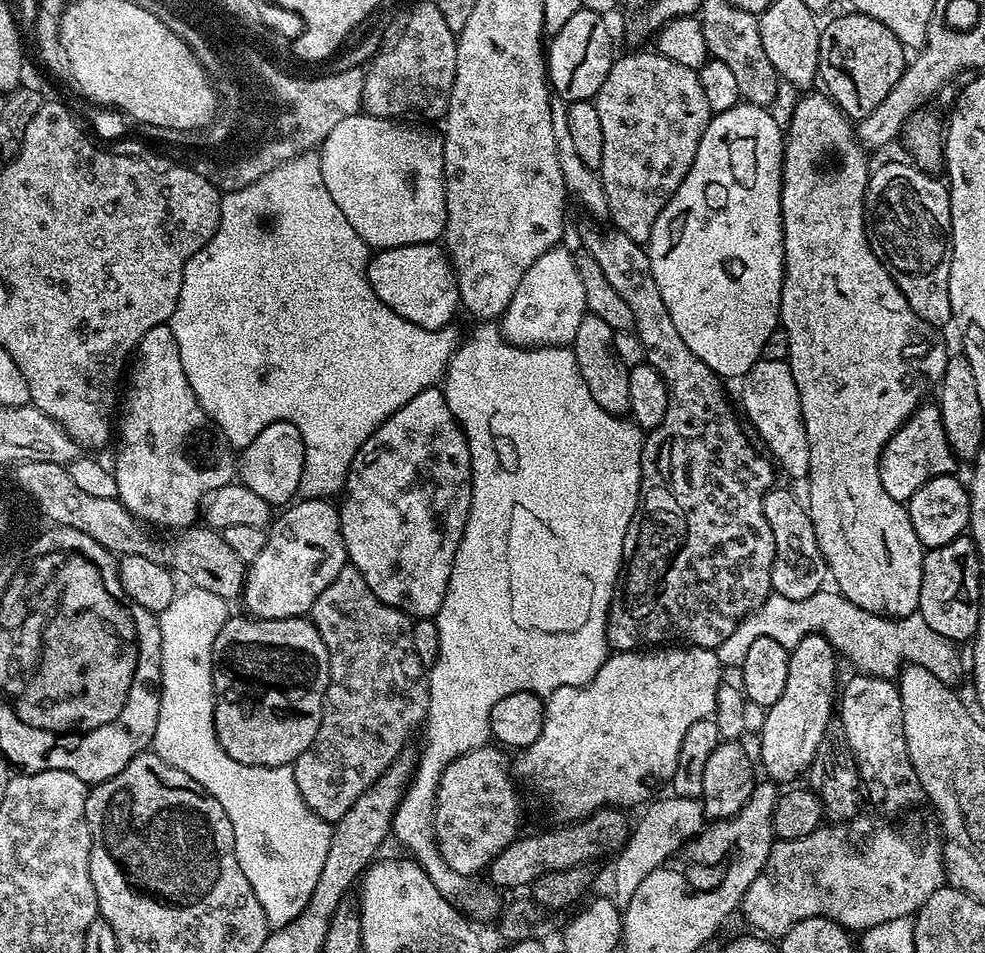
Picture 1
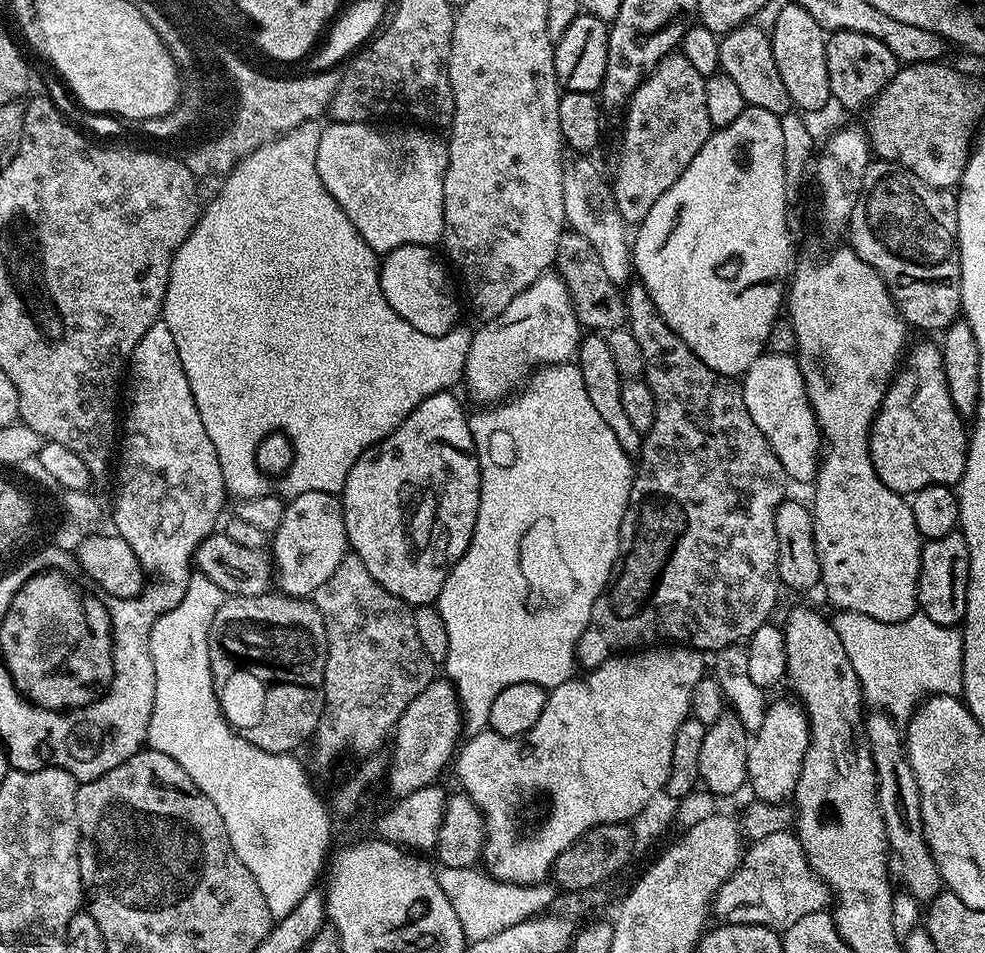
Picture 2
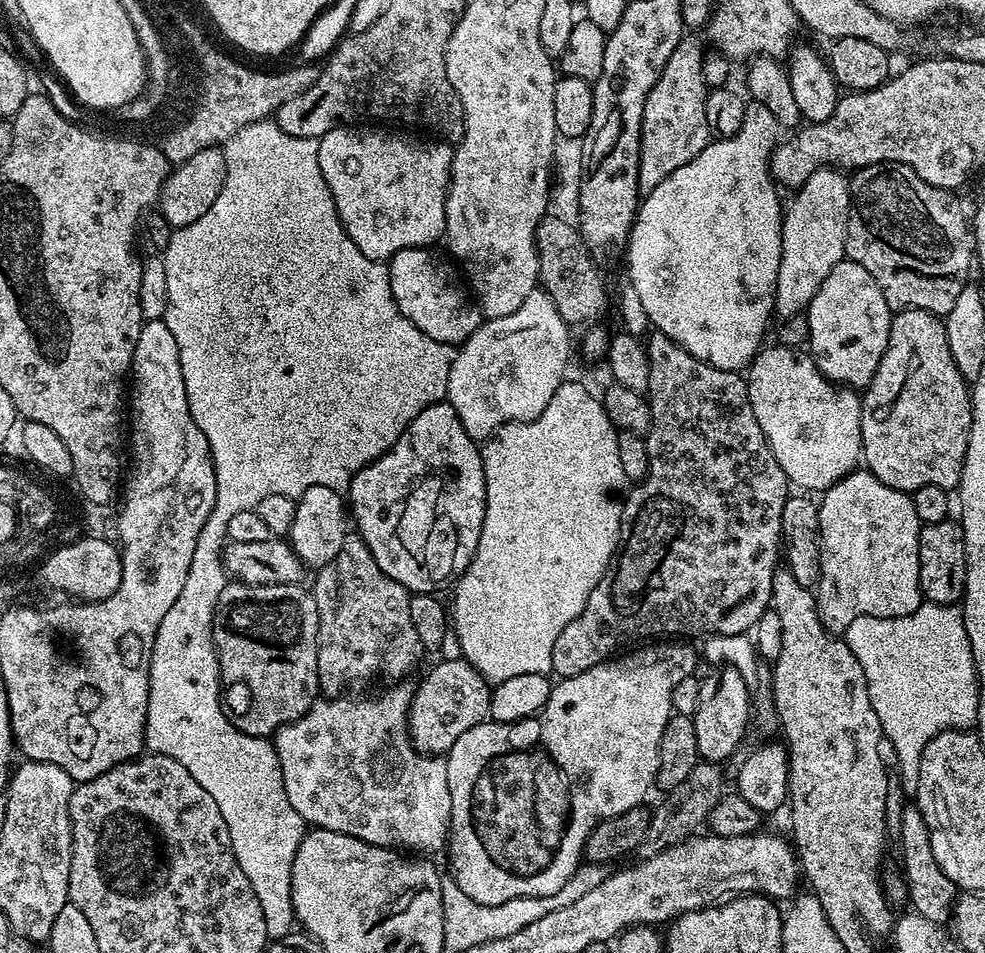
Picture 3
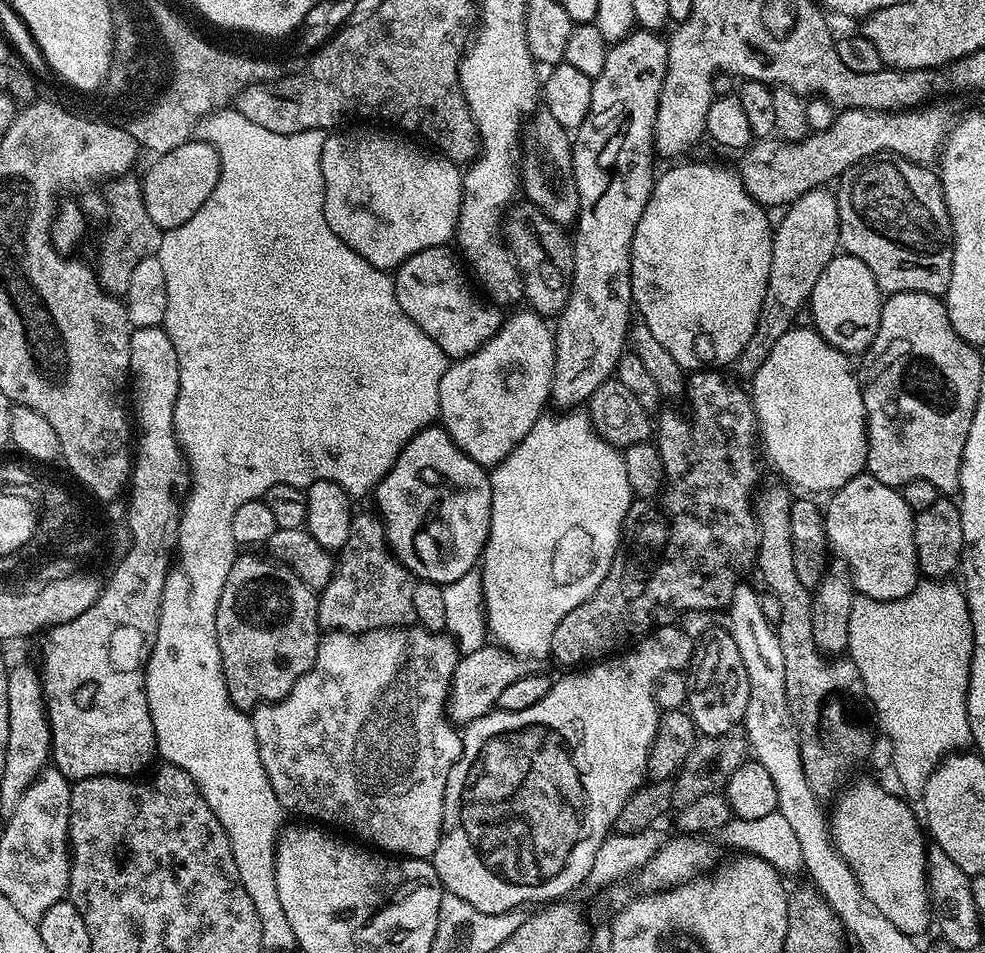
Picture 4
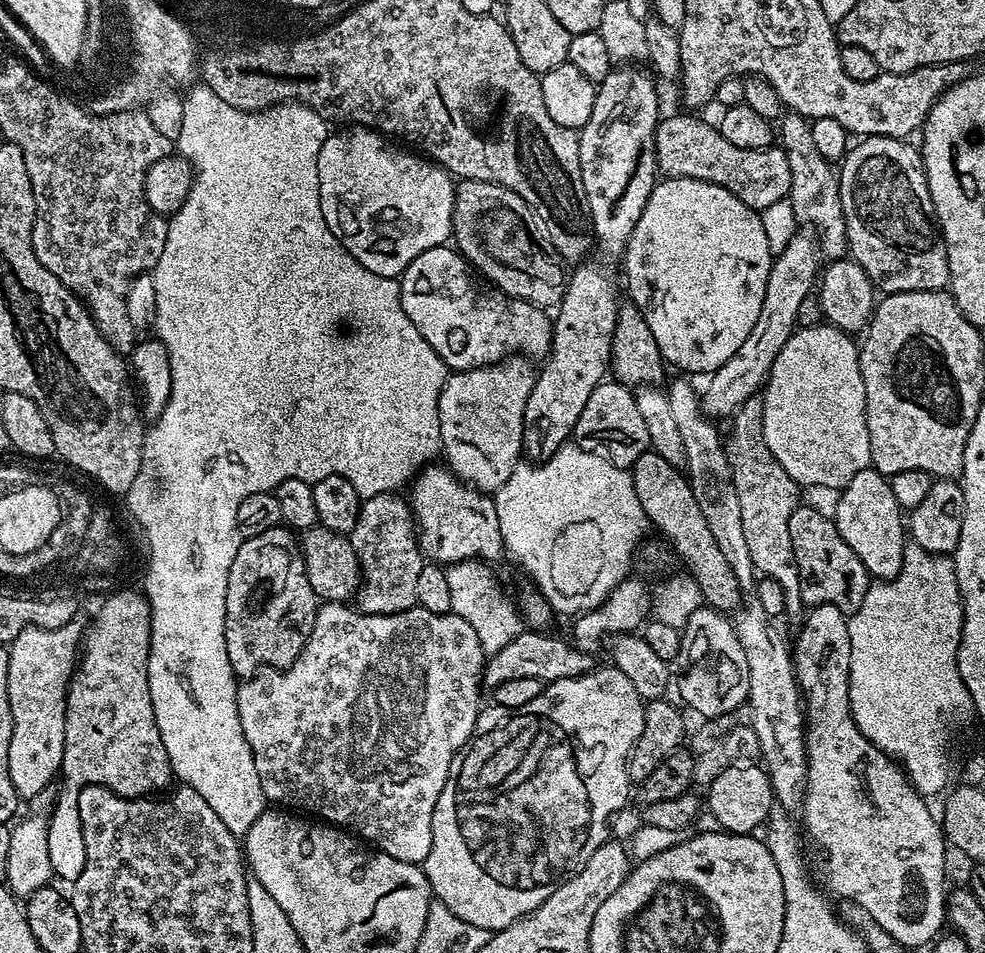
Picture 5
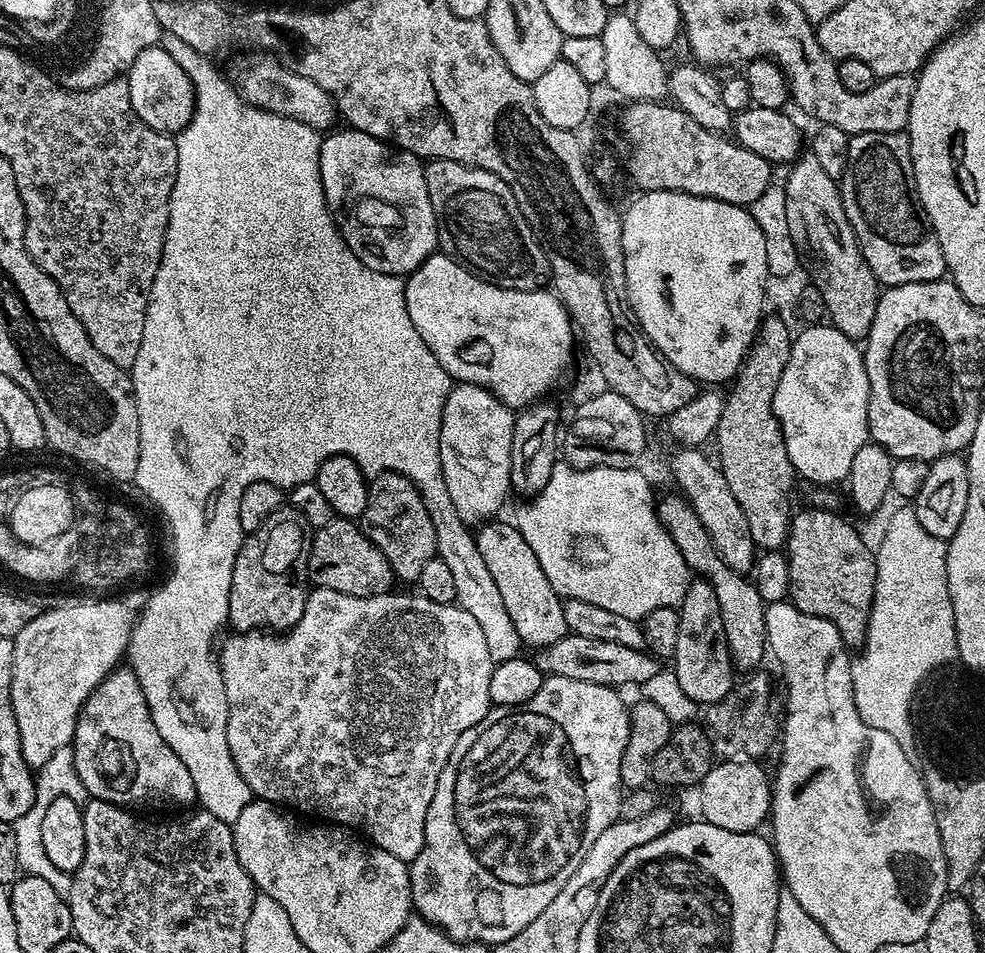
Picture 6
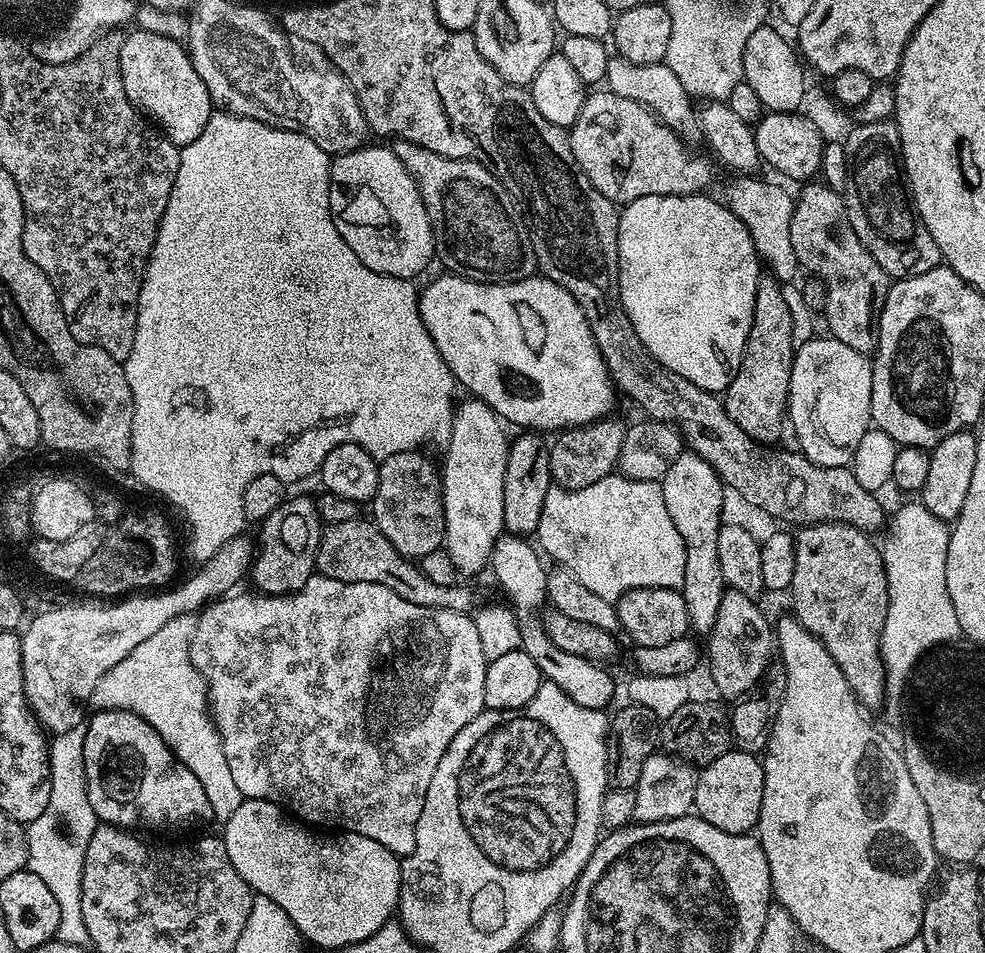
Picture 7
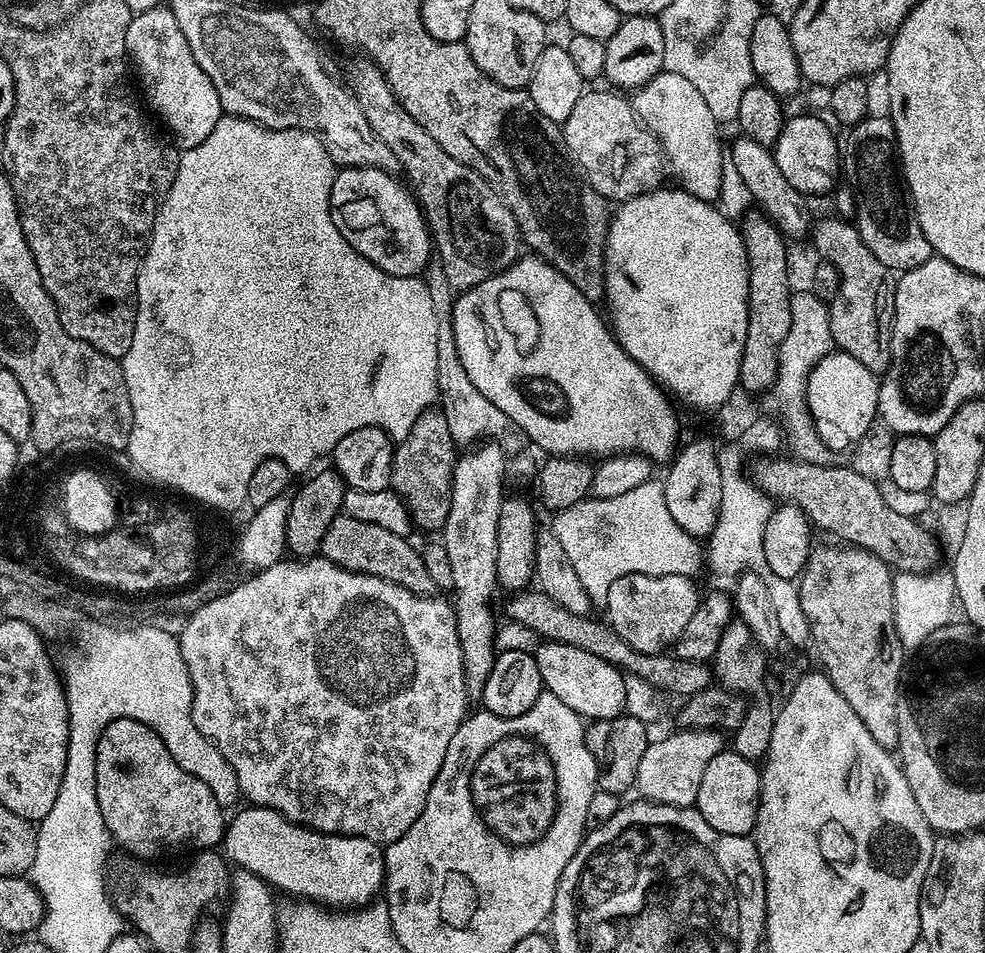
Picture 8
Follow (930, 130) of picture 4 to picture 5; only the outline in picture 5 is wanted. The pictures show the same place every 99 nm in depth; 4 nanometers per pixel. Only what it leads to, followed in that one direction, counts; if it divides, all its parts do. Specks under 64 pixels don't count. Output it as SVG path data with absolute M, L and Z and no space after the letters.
M665 115L656 126L656 166L665 177L685 176L721 184L746 206L766 209L787 197L790 190L788 153L780 146L743 148L726 142L719 127L707 124L696 116Z

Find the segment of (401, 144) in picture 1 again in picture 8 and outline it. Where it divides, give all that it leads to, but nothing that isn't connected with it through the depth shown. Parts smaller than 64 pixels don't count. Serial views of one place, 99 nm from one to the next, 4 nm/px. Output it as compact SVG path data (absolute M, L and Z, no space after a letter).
M340 168L328 209L338 234L362 258L374 262L386 274L420 276L433 259L434 241L415 195L396 179L393 173L377 168Z

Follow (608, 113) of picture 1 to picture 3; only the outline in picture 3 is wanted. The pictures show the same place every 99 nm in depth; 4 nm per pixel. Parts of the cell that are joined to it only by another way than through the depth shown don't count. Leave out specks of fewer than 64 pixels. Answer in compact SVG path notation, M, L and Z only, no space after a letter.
M691 38L681 40L661 70L658 82L648 91L640 131L638 182L641 193L654 190L654 186L670 178L678 166L686 166L690 158L694 158L710 143L709 133L703 127L687 128L687 124L699 125L704 119L706 85L700 73L701 59L702 48Z

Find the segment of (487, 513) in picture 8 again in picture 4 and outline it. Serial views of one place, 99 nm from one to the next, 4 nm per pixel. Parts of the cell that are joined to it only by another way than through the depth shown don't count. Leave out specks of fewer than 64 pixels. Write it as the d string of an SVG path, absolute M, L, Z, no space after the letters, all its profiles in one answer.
M523 310L517 316L503 321L495 336L474 354L459 357L455 362L449 363L446 374L442 374L438 386L440 399L439 423L448 431L448 437L474 462L478 462L486 469L493 469L501 464L530 434L540 417L545 415L552 395L552 375L554 374L554 354L556 341L553 329L545 317L531 311Z

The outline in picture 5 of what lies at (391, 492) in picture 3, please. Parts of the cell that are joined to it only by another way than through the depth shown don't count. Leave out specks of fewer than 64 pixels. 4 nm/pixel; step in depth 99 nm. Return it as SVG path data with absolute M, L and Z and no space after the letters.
M425 466L411 481L412 516L416 520L420 551L441 566L483 558L493 562L505 555L502 530L498 526L495 499L459 480L447 466Z

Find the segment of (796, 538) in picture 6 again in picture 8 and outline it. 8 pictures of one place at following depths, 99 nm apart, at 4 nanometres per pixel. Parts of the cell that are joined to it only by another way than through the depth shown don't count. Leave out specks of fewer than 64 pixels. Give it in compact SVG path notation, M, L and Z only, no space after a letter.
M836 546L840 548L813 547L804 575L799 577L800 615L803 623L808 623L812 644L820 655L819 667L825 676L834 682L834 690L850 702L854 714L858 714L862 726L870 730L878 746L892 750L898 742L898 706L900 705L900 685L906 667L906 649L898 638L894 618L893 569L882 558L865 548Z

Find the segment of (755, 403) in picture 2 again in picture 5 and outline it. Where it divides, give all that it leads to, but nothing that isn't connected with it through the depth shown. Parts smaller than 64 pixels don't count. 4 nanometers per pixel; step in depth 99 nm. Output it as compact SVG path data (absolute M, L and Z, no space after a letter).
M825 322L813 328L797 327L782 346L774 366L768 371L762 389L764 401L764 437L770 454L782 462L782 470L801 486L844 488L854 474L870 467L872 451L866 422L866 386L862 382L860 349L857 341L842 328Z

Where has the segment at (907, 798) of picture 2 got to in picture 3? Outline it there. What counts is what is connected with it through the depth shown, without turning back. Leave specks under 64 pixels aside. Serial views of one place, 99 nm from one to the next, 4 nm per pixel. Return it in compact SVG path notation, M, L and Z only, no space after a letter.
M909 806L900 816L900 864L906 889L907 903L912 903L911 911L926 921L944 926L952 919L952 906L956 902L958 889L946 874L942 874L942 866L934 859L934 850L930 850L930 834L926 830L926 822L919 808Z

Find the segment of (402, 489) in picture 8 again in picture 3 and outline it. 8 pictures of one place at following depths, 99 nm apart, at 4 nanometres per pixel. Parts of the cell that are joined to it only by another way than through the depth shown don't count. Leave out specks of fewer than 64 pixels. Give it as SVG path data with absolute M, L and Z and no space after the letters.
M350 534L342 542L342 550L326 566L315 573L316 581L310 584L314 602L318 606L318 674L321 693L336 698L347 684L356 684L359 680L368 680L379 672L385 672L392 678L404 678L404 675L426 656L426 650L414 631L414 622L410 618L410 598L413 593L403 588L394 578L378 570L374 554L359 534Z

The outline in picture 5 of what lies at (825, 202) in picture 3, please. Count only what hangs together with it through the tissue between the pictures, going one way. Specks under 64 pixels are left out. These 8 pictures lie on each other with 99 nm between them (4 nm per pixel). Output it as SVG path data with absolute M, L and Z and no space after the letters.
M797 230L786 248L774 256L766 282L766 298L762 298L762 310L758 314L758 322L754 322L754 330L750 330L746 342L734 350L728 361L707 377L708 385L700 392L700 405L705 416L731 418L751 396L763 389L768 371L774 366L774 358L778 358L782 346L786 346L798 327L798 305L802 303L802 298L813 295L821 268L822 257L817 237L811 231Z

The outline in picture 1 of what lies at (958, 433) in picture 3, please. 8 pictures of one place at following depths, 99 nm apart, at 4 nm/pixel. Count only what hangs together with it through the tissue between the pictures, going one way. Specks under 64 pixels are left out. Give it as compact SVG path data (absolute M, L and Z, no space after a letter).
M921 403L905 420L903 426L892 435L890 442L886 442L880 455L882 490L886 490L890 498L901 502L908 501L919 488L930 482L930 478L947 476L957 471L955 468L958 467L958 461L946 438L940 409L935 403L928 403Z

